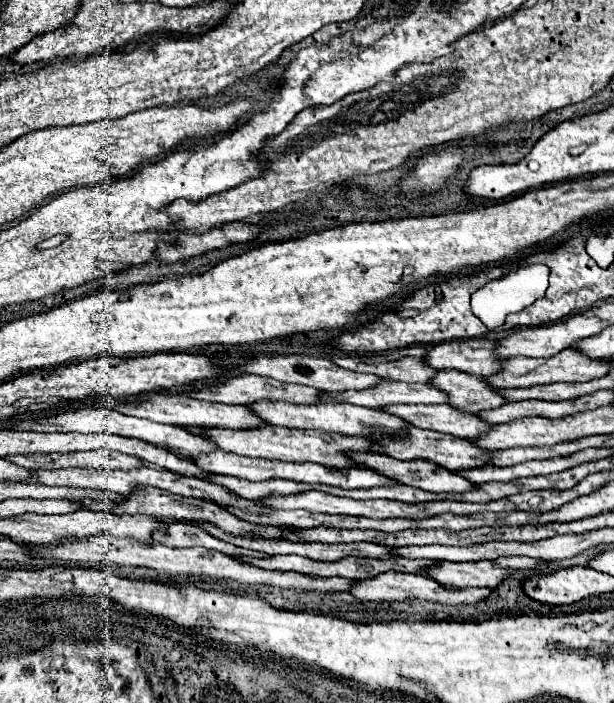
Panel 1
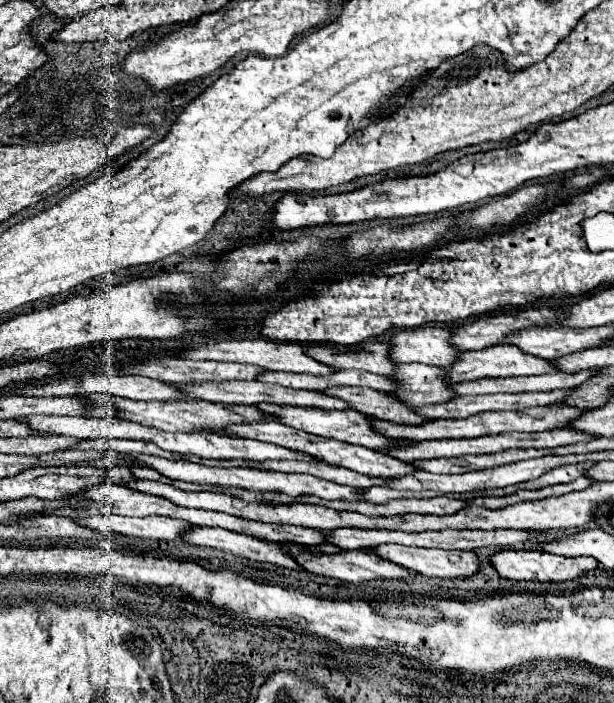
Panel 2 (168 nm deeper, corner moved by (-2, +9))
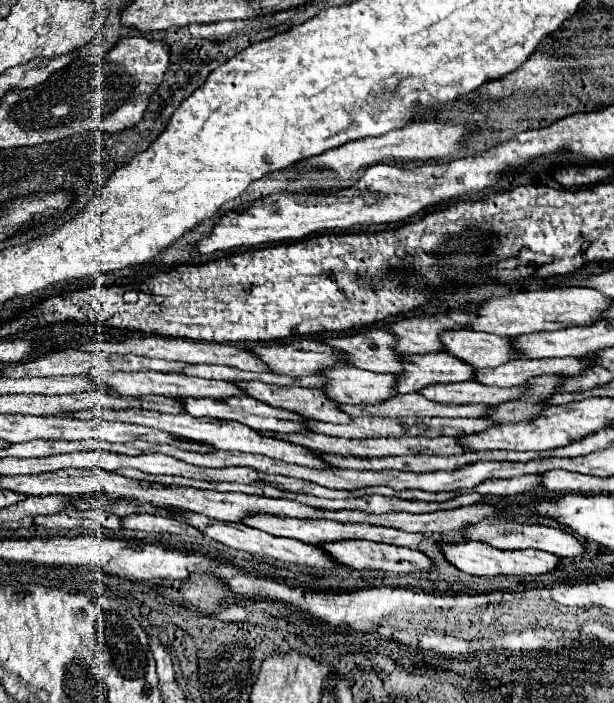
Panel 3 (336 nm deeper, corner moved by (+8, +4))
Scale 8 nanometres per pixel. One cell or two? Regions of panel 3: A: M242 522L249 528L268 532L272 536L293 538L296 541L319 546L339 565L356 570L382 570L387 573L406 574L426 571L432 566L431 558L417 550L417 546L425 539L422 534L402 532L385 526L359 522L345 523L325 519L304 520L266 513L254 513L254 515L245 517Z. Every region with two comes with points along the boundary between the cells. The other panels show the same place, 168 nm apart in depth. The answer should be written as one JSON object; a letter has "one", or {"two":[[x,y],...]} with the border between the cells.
{"A":{"two":[[318,545],[327,541],[353,538],[369,539],[416,549]]}}

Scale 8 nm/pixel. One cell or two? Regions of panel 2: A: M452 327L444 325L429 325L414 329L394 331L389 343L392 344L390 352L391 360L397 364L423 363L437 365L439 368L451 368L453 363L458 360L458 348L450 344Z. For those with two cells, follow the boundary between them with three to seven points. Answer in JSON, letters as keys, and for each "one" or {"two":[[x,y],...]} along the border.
{"A":"one"}

